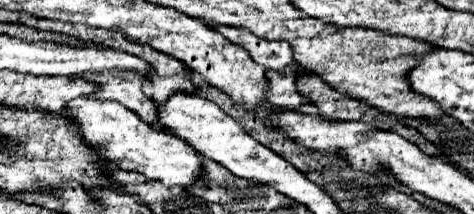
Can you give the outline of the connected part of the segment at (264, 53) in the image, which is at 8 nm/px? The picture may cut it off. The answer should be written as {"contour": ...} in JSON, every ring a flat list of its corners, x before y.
{"contour":[[206,22,208,26,212,26,214,30,218,30,224,38,228,38,232,44,242,46,250,58,264,66,264,68,272,68,272,70,282,70,286,66,290,66,294,62,292,58,292,50,286,42,270,42,270,40,262,40,258,36,254,36,252,32,246,32,244,28,230,28,230,26,220,26,214,22]]}

